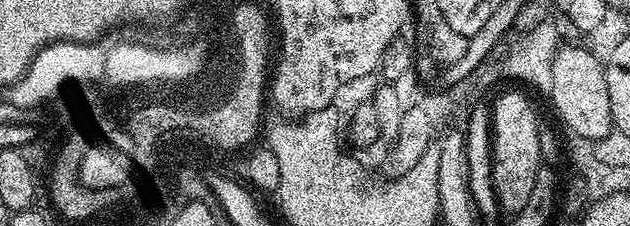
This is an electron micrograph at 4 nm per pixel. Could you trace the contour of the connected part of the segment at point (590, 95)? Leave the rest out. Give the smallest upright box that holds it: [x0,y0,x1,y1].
[549,44,614,143]

